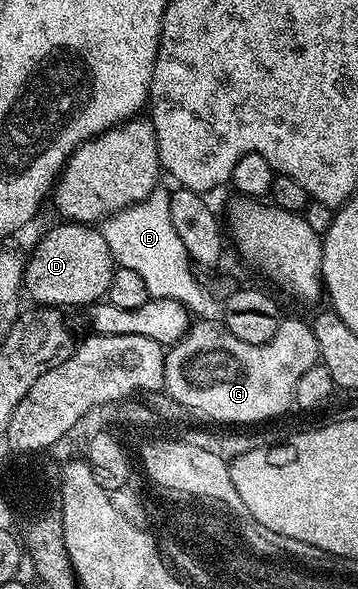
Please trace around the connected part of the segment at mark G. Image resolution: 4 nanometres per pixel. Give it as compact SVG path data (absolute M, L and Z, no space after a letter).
M283 317L276 328L276 336L272 336L272 340L268 340L264 344L244 344L244 340L236 340L236 336L232 336L232 332L228 332L225 325L218 323L217 326L214 322L195 321L186 331L185 336L169 347L168 353L165 355L163 364L164 391L172 400L190 408L195 415L199 413L208 414L209 417L206 422L210 424L266 424L271 420L281 419L285 415L282 413L294 406L294 389L300 380L300 376L304 376L304 372L308 372L308 368L319 365L319 362L316 336L314 335L313 325L309 321L301 322L298 318Z

